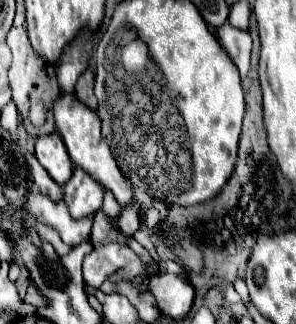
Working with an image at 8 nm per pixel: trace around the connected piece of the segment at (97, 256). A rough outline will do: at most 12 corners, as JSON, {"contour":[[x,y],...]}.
{"contour":[[115,239],[83,259],[89,289],[117,271],[133,281],[147,273],[143,259]]}

